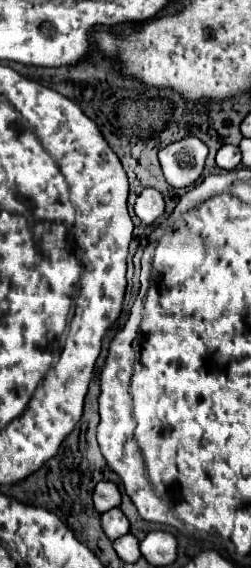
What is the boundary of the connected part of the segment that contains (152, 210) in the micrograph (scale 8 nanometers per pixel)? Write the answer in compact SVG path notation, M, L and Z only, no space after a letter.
M145 188L145 190L139 194L137 202L135 202L135 214L137 214L137 218L139 218L145 226L149 226L149 224L155 222L163 212L165 212L165 202L163 202L161 192L155 190L155 188Z

